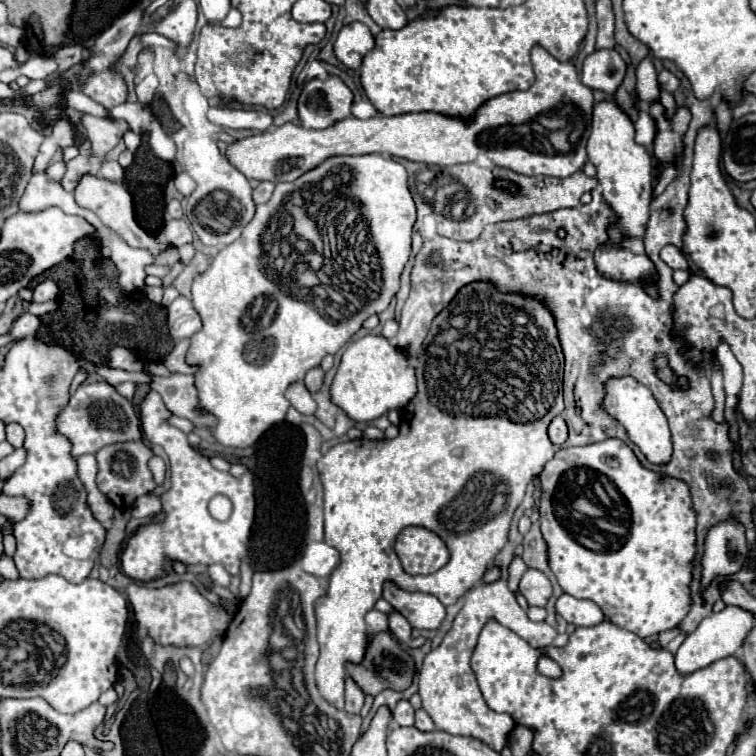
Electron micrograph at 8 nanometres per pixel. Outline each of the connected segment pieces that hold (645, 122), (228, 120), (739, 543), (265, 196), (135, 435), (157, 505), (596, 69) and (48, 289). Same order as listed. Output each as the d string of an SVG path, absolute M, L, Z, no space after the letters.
M645 110L639 112L639 120L635 122L635 130L637 130L635 140L651 152L653 150L653 138L655 138L655 122Z
M209 108L207 120L225 128L251 128L251 130L261 130L261 132L273 126L273 116L265 110Z
M735 520L721 522L713 526L705 540L703 556L703 578L701 584L707 586L713 576L729 576L739 572L747 554L745 530Z
M261 182L255 190L253 190L253 200L255 204L263 204L271 198L273 194L273 188L275 188L275 182Z
M105 380L93 384L81 384L79 390L71 396L69 406L61 412L57 420L57 430L73 442L71 454L77 458L81 454L95 454L107 444L141 440L141 422L135 414L133 404L123 398L111 384Z
M145 494L141 498L137 498L137 502L131 508L131 516L133 518L153 518L161 512L161 500L157 494Z
M615 48L595 50L583 62L581 82L589 88L603 90L605 94L613 94L617 86L623 82L627 64Z
M43 280L41 284L35 286L33 290L33 302L45 302L53 300L57 296L57 284L53 280Z

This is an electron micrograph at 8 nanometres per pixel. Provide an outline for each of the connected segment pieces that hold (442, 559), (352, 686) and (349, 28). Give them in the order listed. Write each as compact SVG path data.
M407 526L397 534L395 552L407 574L433 574L449 562L449 548L439 534L423 526Z
M347 678L347 682L345 682L345 712L359 714L359 710L363 706L363 698L365 698L365 694L361 694L361 690L357 690L357 684L353 682L353 678Z
M351 22L339 30L335 40L335 56L347 66L357 70L361 66L363 56L373 50L375 40L369 28L361 22Z

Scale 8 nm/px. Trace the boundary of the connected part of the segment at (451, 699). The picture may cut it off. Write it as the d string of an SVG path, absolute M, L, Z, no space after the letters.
M499 578L497 582L491 584L481 582L465 594L465 606L453 620L453 626L445 634L439 648L431 650L425 656L419 672L419 696L423 700L423 708L433 718L437 730L457 734L457 736L473 736L485 742L489 748L501 752L501 748L507 744L507 736L513 730L515 722L509 714L497 714L485 706L475 674L469 666L469 658L475 648L477 636L489 618L495 618L499 624L511 628L515 634L525 638L535 648L549 646L557 634L555 628L551 628L547 622L531 622L527 618L525 610L517 604L515 596L509 592L505 580Z

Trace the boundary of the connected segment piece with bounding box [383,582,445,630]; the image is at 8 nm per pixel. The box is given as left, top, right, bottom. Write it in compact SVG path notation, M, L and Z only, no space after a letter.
M395 582L383 584L383 598L397 612L401 612L413 628L437 630L445 618L445 608L435 596L423 594L423 592L401 590Z

